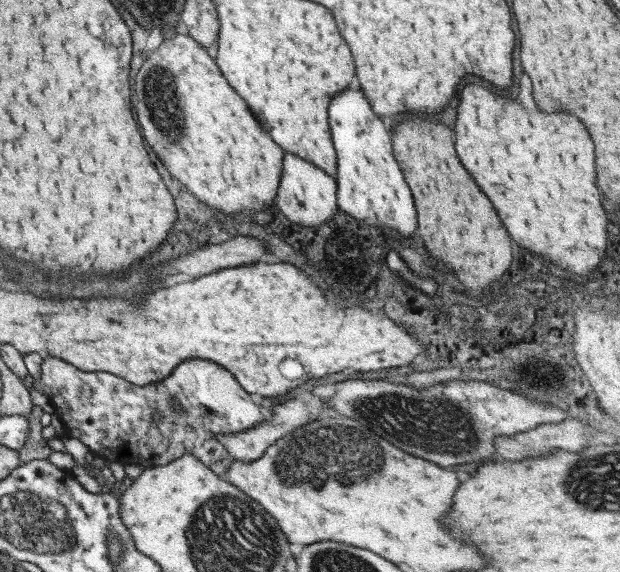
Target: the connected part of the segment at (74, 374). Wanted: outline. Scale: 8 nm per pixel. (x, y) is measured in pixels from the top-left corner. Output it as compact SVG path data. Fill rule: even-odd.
M47 356L43 358L41 364L41 376L37 388L50 399L55 416L63 423L65 435L79 439L93 452L101 452L105 460L115 468L117 467L117 434L119 434L119 456L123 460L123 465L131 461L147 464L147 454L149 454L149 464L153 464L153 467L166 465L184 454L193 454L214 473L224 478L231 456L218 441L218 436L243 433L265 422L259 406L253 403L251 395L243 390L231 372L215 362L205 360L184 361L163 381L146 386L134 386L131 382L126 382L123 378L106 371L82 371L59 358ZM154 412L159 412L162 417L157 425L153 420Z

